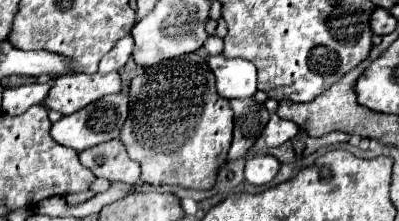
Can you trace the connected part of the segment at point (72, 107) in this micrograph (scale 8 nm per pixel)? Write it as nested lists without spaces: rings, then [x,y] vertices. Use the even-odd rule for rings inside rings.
[[[117,71],[105,75],[103,73],[61,75],[59,79],[53,81],[43,105],[63,115],[71,115],[83,109],[85,105],[119,91],[121,91],[121,79]]]

